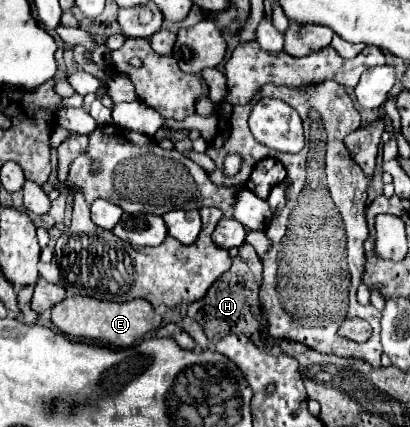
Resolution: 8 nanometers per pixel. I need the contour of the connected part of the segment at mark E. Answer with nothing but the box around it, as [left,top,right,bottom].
[52,296,162,348]

